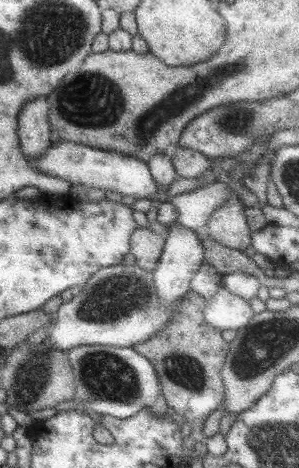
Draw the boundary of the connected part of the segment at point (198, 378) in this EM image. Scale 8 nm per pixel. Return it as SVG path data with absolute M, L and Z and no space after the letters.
M190 291L188 296L182 301L182 305L178 307L175 319L170 322L164 330L158 335L136 347L138 353L146 356L160 379L160 387L162 387L162 395L169 408L174 412L182 415L186 422L192 426L191 438L196 442L207 442L208 438L204 436L204 422L206 417L212 412L220 408L221 404L225 404L226 400L226 383L222 377L226 360L231 352L231 343L226 342L222 338L222 332L218 328L214 328L209 324L209 320L205 315L205 308L208 308L209 300L200 296L197 292Z

